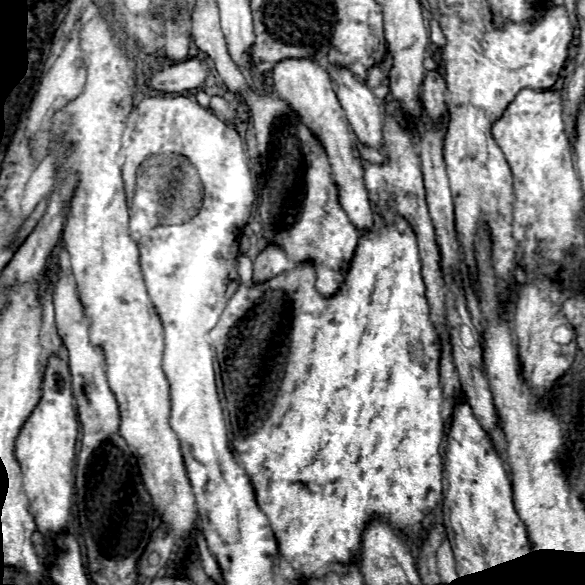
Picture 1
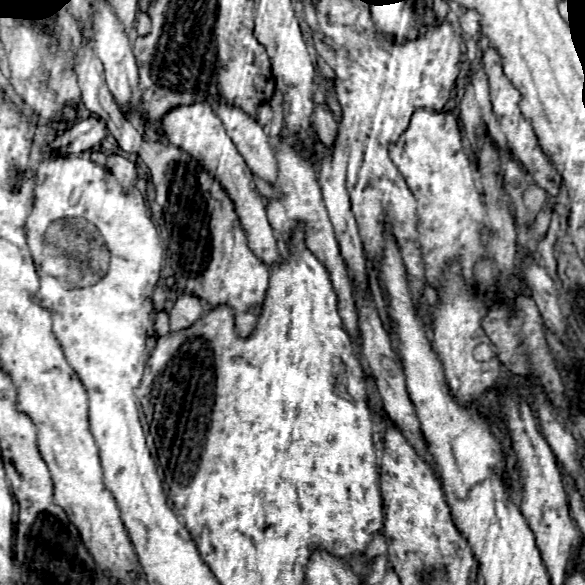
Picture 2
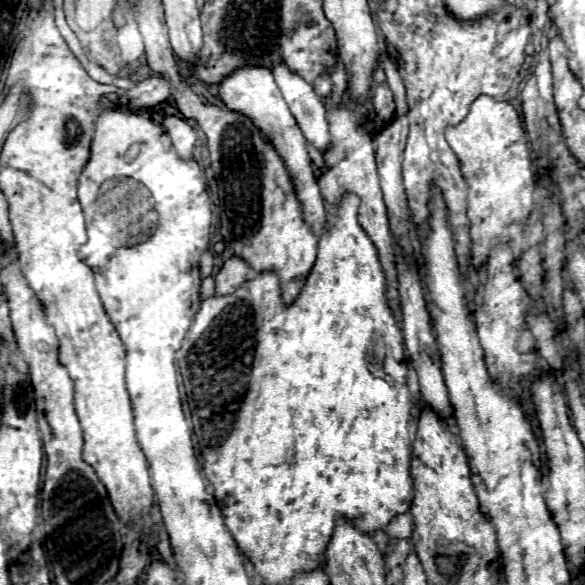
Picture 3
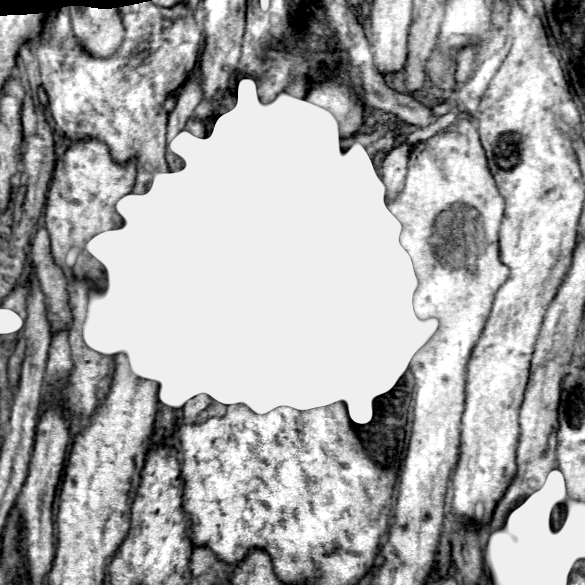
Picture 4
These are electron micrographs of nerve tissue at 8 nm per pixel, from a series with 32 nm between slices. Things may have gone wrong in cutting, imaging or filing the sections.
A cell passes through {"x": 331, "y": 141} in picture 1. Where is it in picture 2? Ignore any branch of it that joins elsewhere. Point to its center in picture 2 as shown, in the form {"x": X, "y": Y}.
{"x": 194, "y": 127}

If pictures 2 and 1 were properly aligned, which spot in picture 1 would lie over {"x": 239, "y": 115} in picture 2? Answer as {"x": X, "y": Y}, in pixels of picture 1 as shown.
{"x": 347, "y": 71}

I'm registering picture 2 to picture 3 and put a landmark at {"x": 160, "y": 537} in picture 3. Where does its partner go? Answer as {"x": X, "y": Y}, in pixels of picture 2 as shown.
{"x": 137, "y": 574}

